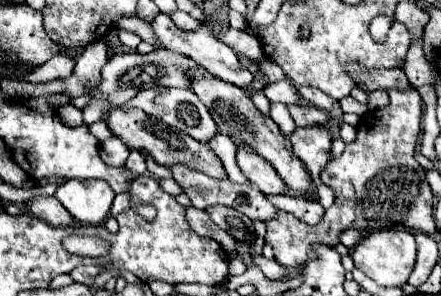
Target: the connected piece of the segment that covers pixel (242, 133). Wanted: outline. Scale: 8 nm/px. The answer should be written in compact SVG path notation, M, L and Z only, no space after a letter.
M199 69L191 71L189 75L189 81L191 81L191 91L203 101L203 105L209 109L209 113L213 115L219 131L227 133L233 137L235 143L239 145L249 145L253 151L257 151L263 159L267 159L275 171L279 173L279 177L285 181L285 185L301 195L305 193L311 193L315 183L311 181L307 169L303 167L301 159L295 157L293 149L291 149L291 141L289 137L285 137L281 133L281 129L277 127L277 123L267 117L267 115L261 115L261 111L253 105L251 97L241 91L241 87L233 87L233 83L225 83L217 77L213 77L211 73L201 73Z

